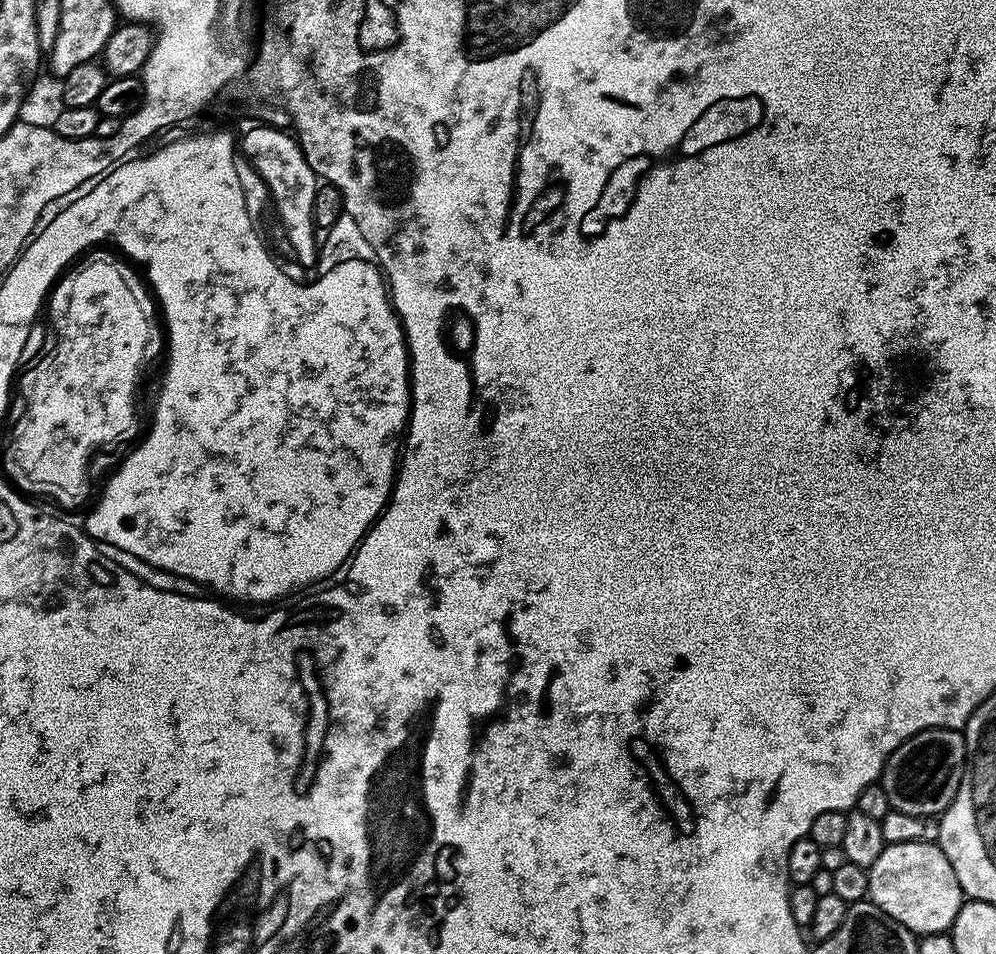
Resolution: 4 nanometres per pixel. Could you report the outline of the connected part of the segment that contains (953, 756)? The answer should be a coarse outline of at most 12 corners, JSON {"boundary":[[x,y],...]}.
{"boundary":[[927,728],[888,756],[892,811],[939,817],[958,794],[963,731]]}

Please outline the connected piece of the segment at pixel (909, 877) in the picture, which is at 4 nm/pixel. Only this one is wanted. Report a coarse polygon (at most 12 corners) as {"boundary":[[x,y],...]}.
{"boundary":[[939,843],[885,844],[868,896],[921,937],[966,900]]}

